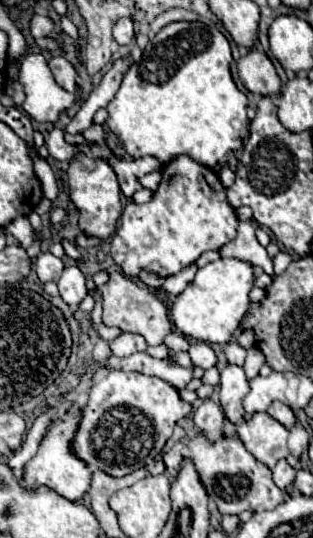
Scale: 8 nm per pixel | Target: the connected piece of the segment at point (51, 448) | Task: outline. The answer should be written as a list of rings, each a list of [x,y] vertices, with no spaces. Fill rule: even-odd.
[[[72,404],[72,406],[66,410],[66,416],[56,418],[56,420],[50,424],[50,428],[48,428],[44,440],[40,442],[40,448],[38,448],[36,456],[22,468],[20,486],[22,486],[24,490],[36,490],[36,488],[40,488],[40,486],[46,486],[46,488],[54,490],[56,494],[64,496],[64,498],[70,500],[70,502],[80,502],[80,498],[90,490],[92,472],[90,472],[88,464],[74,454],[74,448],[72,448],[72,442],[74,442],[76,432],[78,432],[80,418],[82,418],[82,406]]]

